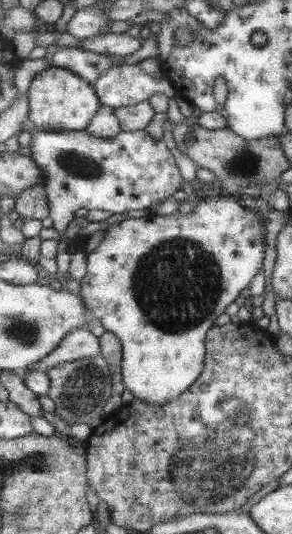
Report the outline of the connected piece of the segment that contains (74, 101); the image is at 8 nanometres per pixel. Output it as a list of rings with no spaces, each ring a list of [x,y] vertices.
[[[52,65],[33,78],[27,94],[30,101],[29,119],[37,130],[83,132],[103,106],[93,84],[73,71]]]

